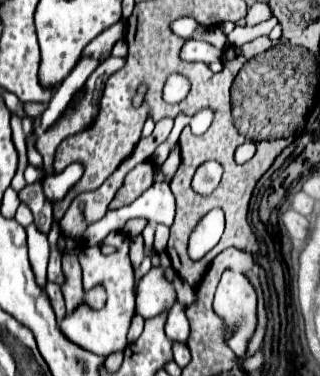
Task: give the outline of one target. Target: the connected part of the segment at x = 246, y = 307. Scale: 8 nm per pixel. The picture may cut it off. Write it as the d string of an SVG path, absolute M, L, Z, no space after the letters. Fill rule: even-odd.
M225 271L213 301L213 309L225 309L227 321L235 329L229 347L235 355L245 355L257 327L257 293L247 275Z

